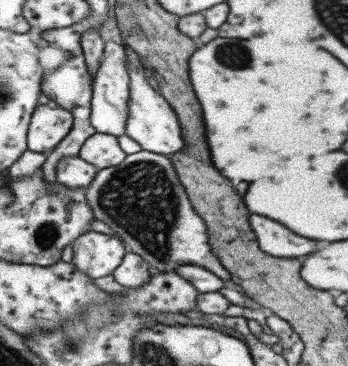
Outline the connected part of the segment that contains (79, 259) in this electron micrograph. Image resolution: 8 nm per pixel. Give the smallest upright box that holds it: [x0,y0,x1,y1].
[72,230,126,279]

